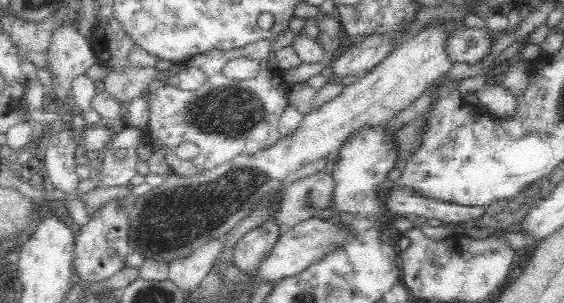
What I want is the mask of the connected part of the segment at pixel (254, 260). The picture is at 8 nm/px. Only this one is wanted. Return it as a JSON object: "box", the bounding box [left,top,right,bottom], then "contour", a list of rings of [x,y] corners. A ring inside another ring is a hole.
{"box":[233,212,282,272],"contour":[[[277,212],[265,218],[259,225],[247,230],[233,244],[233,260],[242,272],[260,264],[260,260],[268,256],[268,252],[272,250],[272,245],[282,231],[282,227],[278,226],[276,215]]]}

